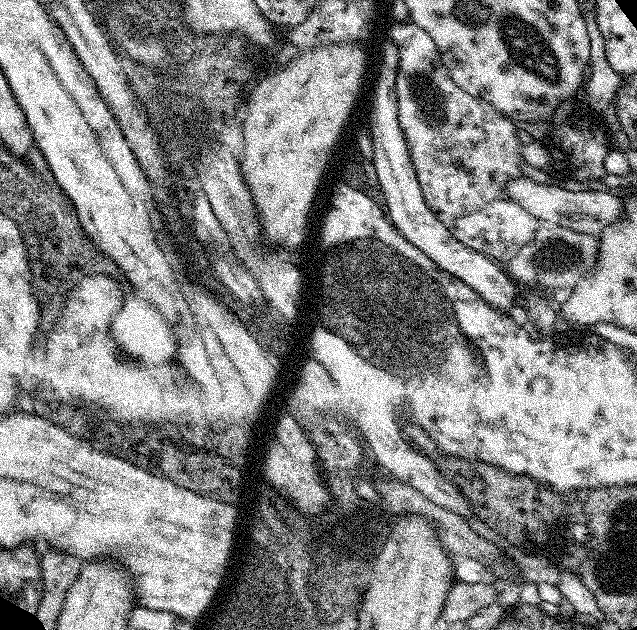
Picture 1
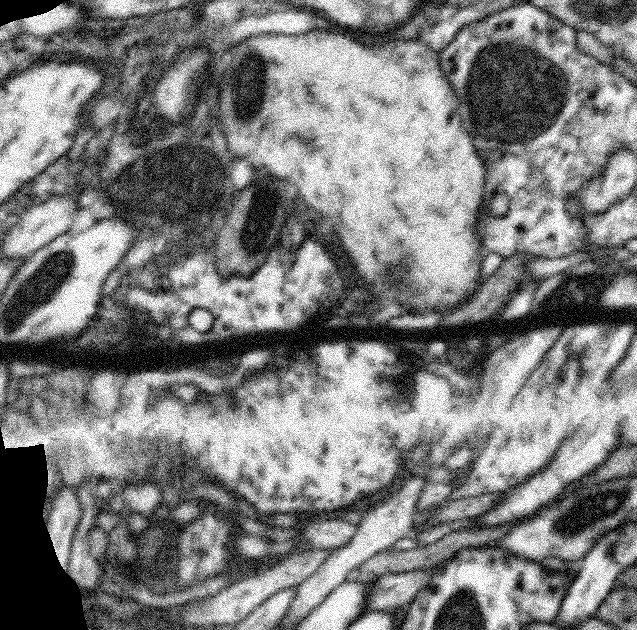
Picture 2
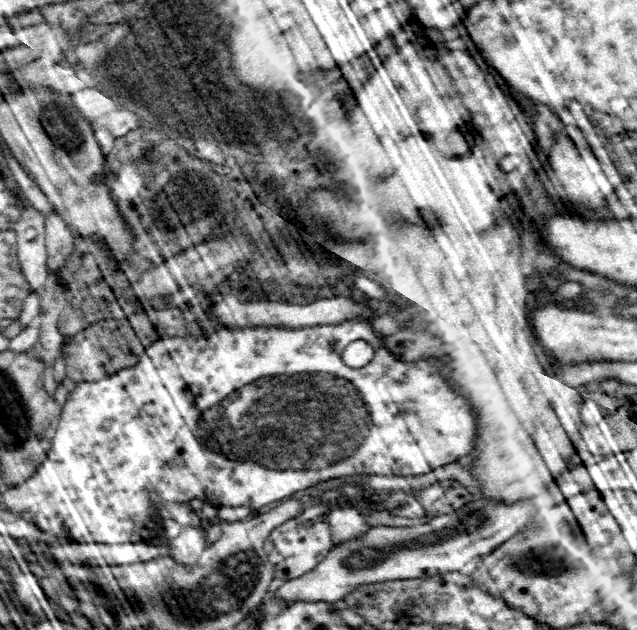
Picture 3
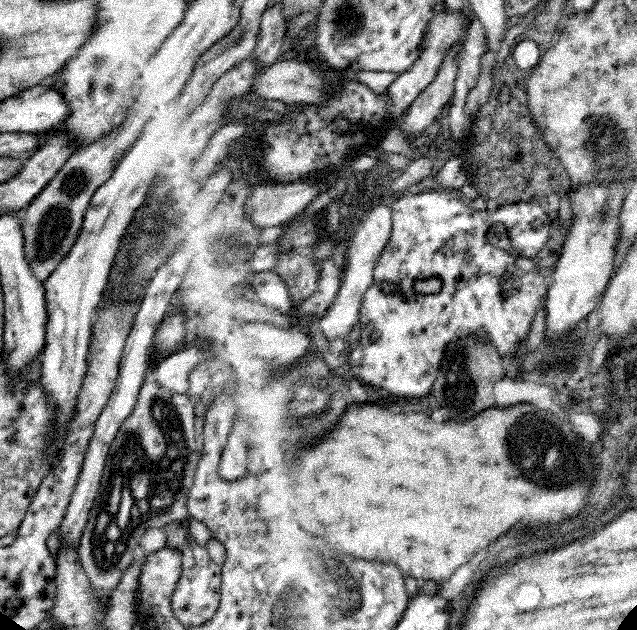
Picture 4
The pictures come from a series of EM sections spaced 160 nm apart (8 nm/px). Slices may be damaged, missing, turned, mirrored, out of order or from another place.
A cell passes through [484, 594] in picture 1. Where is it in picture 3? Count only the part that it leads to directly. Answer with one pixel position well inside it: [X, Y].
[60, 240]

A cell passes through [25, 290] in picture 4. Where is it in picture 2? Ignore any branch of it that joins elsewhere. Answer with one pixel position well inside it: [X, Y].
[603, 563]

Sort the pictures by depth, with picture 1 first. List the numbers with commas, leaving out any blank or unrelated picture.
1, 3, 2, 4

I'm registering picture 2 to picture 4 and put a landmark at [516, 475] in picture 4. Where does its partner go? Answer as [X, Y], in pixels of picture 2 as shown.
[274, 76]

